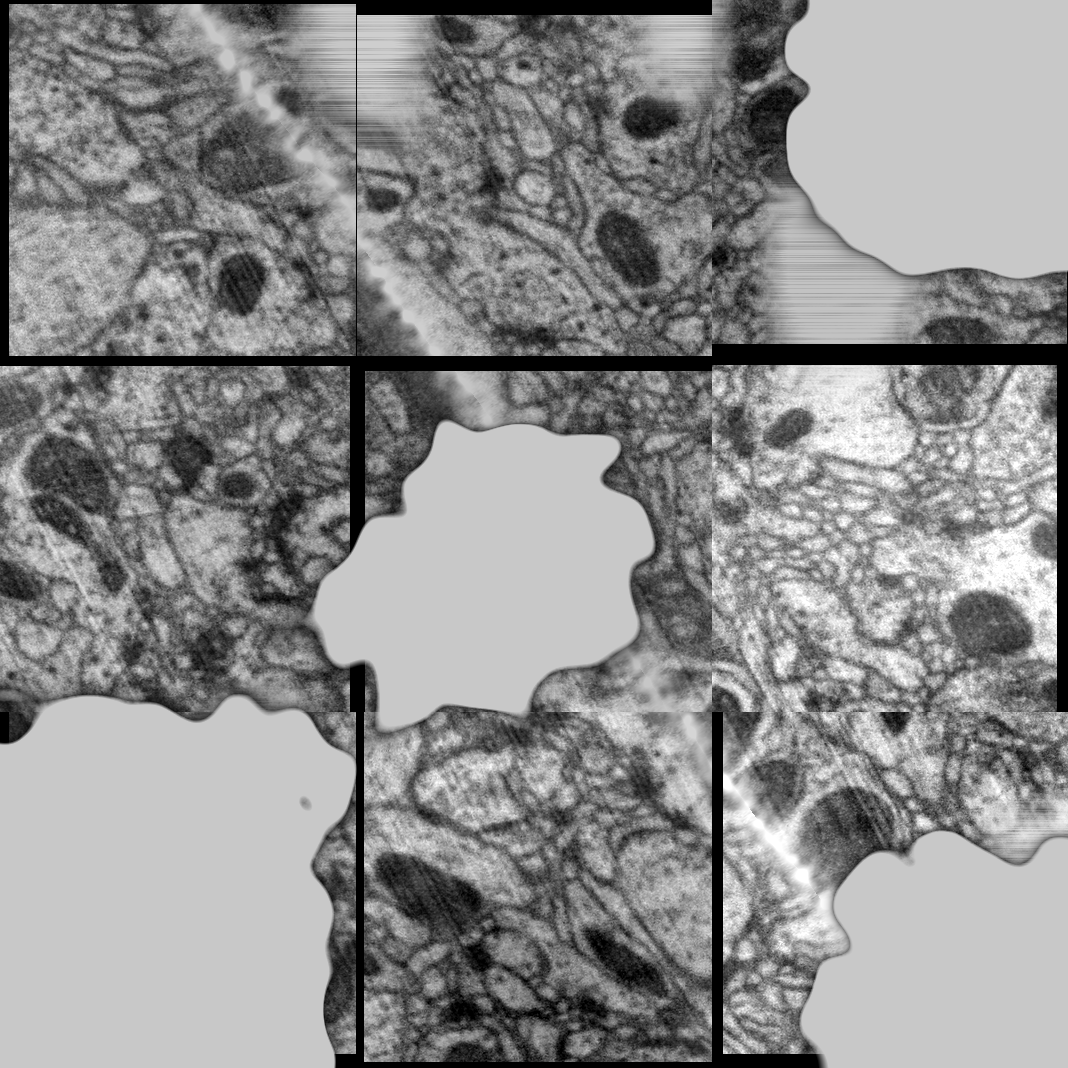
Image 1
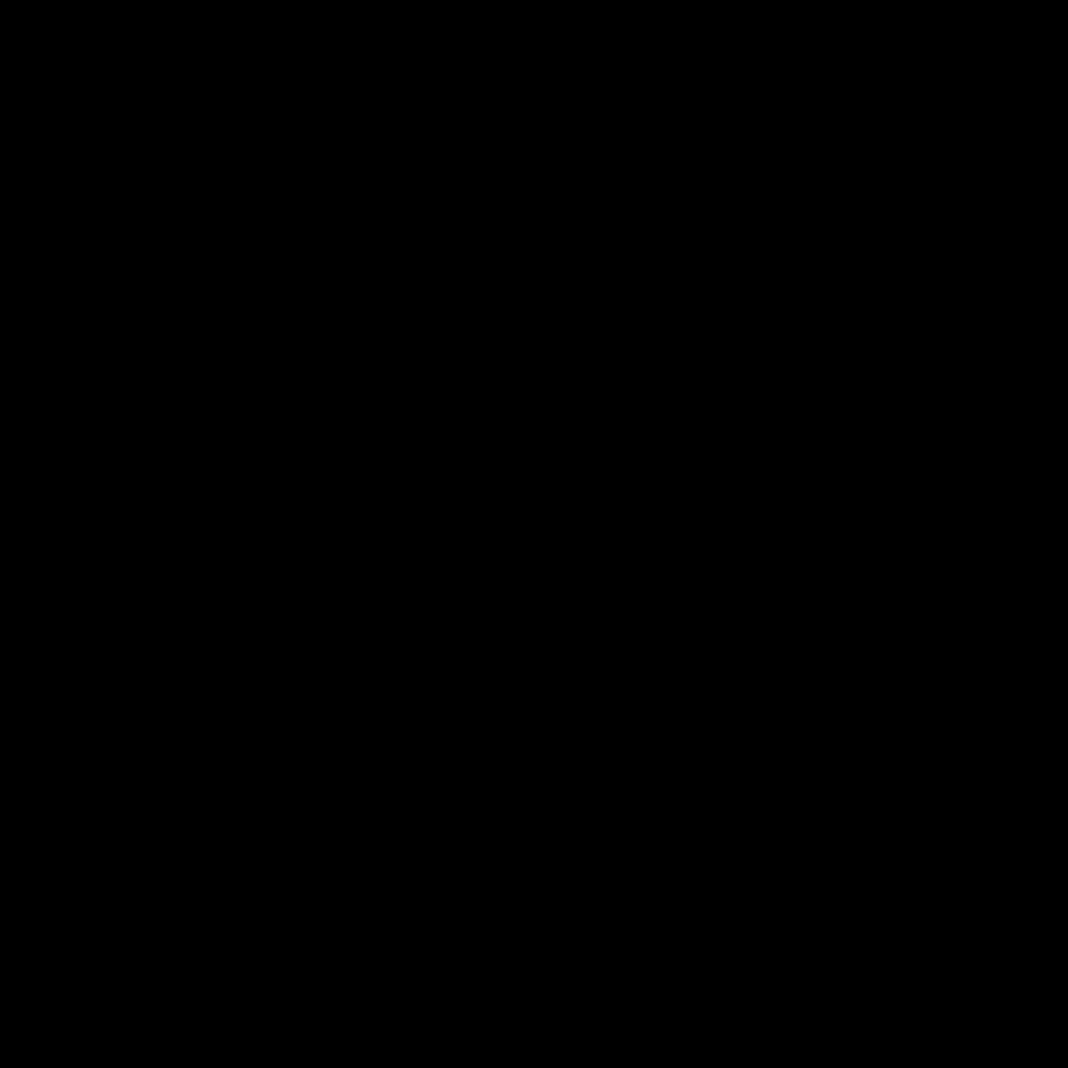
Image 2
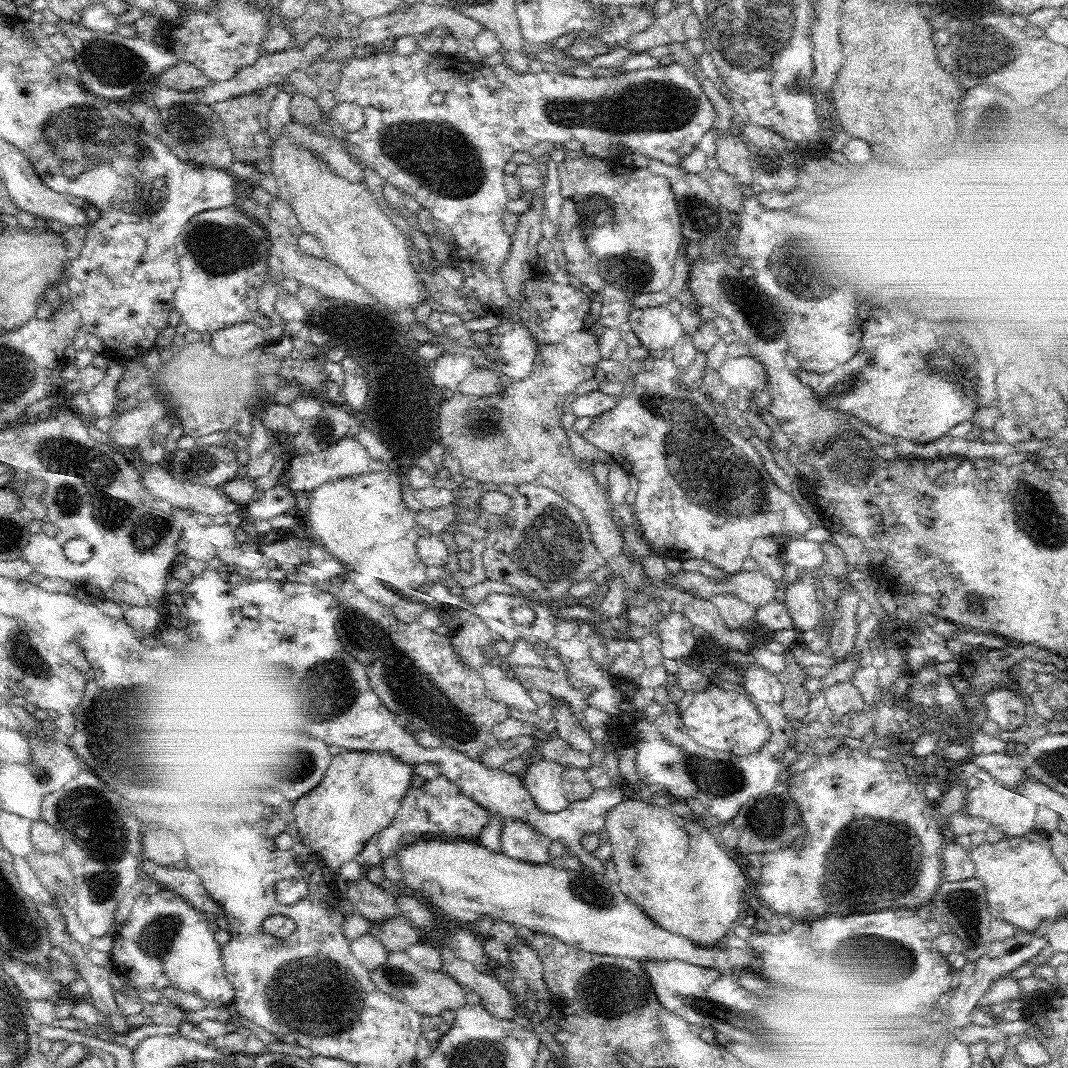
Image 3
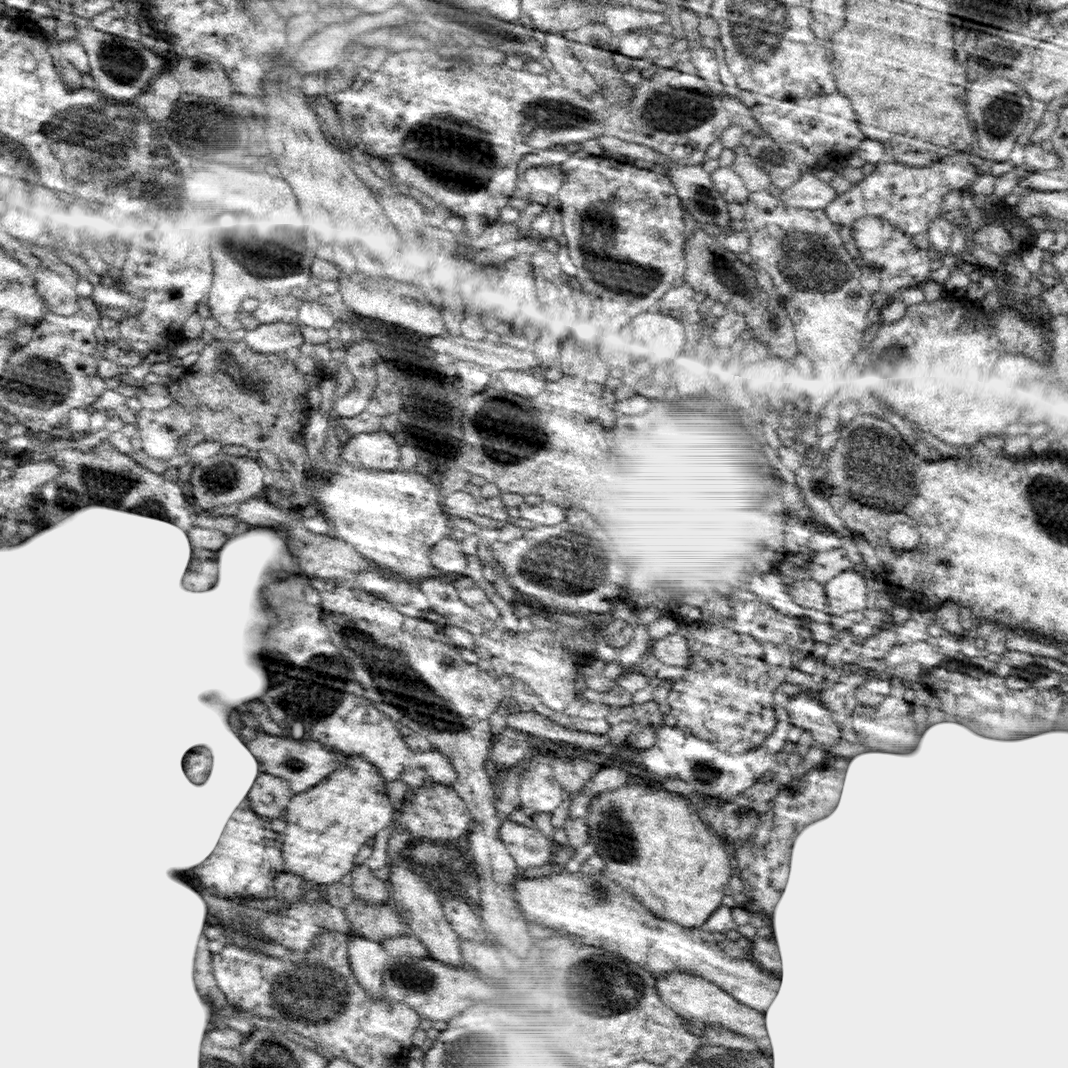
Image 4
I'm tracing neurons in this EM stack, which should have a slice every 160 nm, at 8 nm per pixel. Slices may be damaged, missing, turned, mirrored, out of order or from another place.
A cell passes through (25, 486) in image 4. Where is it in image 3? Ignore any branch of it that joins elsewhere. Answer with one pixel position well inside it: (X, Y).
(1, 501)

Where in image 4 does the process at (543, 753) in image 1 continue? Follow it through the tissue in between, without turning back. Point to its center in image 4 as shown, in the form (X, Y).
(539, 789)

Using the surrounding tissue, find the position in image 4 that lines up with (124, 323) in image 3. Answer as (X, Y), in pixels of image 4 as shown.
(153, 332)

